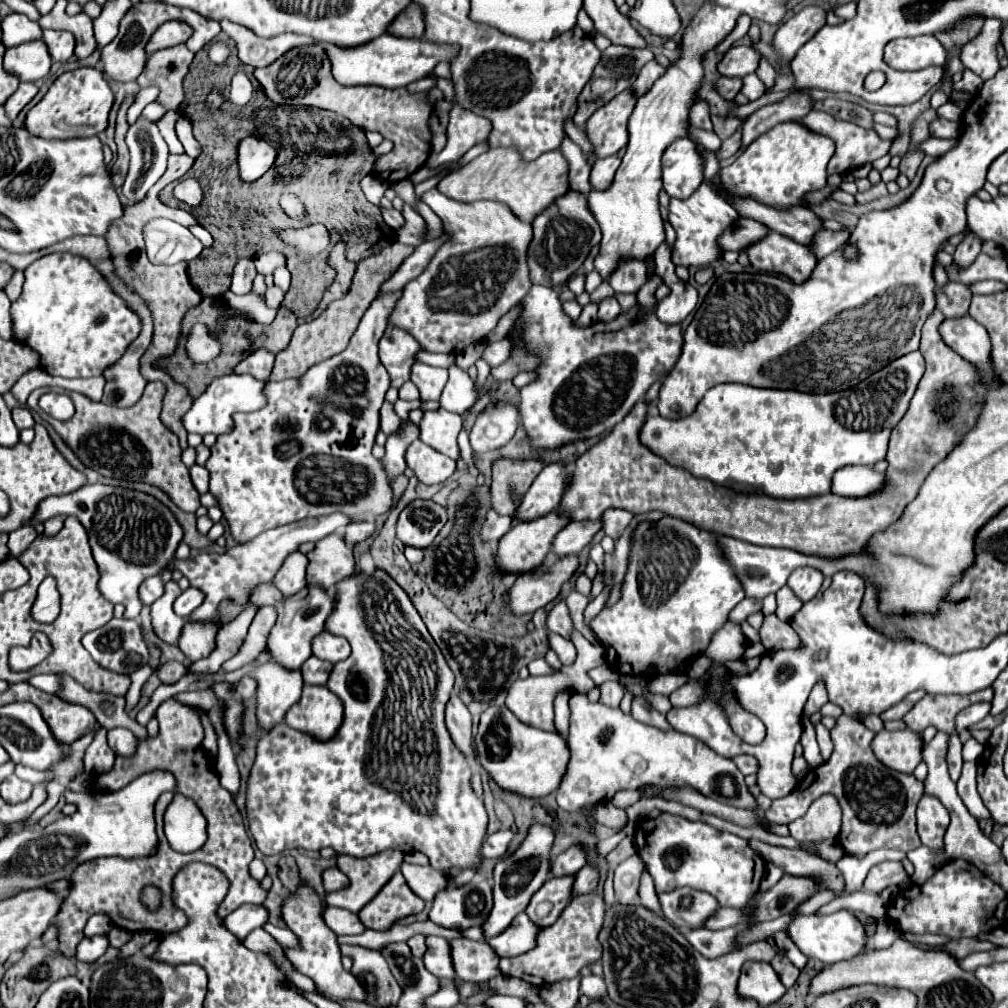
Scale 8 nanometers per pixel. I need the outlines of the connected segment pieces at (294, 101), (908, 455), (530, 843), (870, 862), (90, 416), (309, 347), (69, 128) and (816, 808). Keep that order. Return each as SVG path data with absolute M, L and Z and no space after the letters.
M308 45L308 47L300 47L300 49L292 49L288 51L284 57L280 57L278 61L274 61L268 67L256 69L254 77L258 79L258 83L264 87L264 93L270 101L278 103L278 105L304 105L304 107L320 107L320 109L328 109L334 113L344 115L352 125L356 127L364 127L366 131L378 131L384 139L394 143L394 149L384 155L382 159L376 159L376 169L374 169L374 177L386 183L396 183L406 179L408 175L412 175L418 167L424 165L424 161L428 159L430 153L430 131L428 131L428 117L432 107L428 105L424 93L420 95L408 95L406 89L384 89L384 87L376 87L376 85L358 85L358 87L344 87L340 83L334 81L332 73L330 73L330 61L324 53L324 49L320 45Z
M935 309L928 315L928 321L924 323L922 329L922 341L920 341L920 353L926 359L926 373L918 383L918 389L910 401L908 413L902 417L902 421L896 425L890 437L890 449L888 449L888 469L884 473L884 485L880 491L868 495L868 497L840 497L834 493L826 493L820 497L810 497L810 499L796 499L796 501L780 501L772 499L764 493L746 493L746 495L736 495L728 491L726 487L718 487L708 479L698 479L692 473L672 467L666 459L654 455L650 449L640 445L638 441L638 431L646 419L646 403L638 401L634 409L612 429L610 435L606 435L600 443L596 443L592 449L588 449L578 461L576 469L570 475L568 487L562 495L562 501L558 505L560 513L568 513L572 521L596 521L602 517L602 513L608 507L624 507L632 511L634 515L638 513L648 513L648 511L664 511L666 515L672 517L682 517L684 521L690 521L706 531L718 533L718 535L728 535L736 537L740 541L752 543L752 545L766 545L766 547L786 547L804 555L812 557L824 557L824 559L842 559L848 555L860 555L864 553L866 545L870 543L870 537L888 529L892 523L896 523L904 507L916 499L916 493L920 491L924 479L928 473L948 457L948 453L956 447L958 439L964 439L966 433L970 433L984 409L984 395L986 395L986 385L982 385L982 373L976 369L976 365L964 361L954 349L944 345L938 325L945 319L943 313Z
M532 825L528 837L520 845L520 849L510 855L508 859L500 859L494 867L494 907L492 913L488 915L488 921L482 925L484 939L496 937L502 933L512 919L522 913L530 901L530 897L542 887L542 883L550 877L550 847L554 841L554 831L546 825Z
M878 849L871 851L864 857L842 857L836 867L844 877L844 889L846 893L856 893L862 889L862 885L868 871L873 865L884 862L886 860L902 861L906 859L907 855L903 851Z
M160 381L148 383L140 401L132 405L132 409L116 409L112 405L96 403L90 397L66 391L66 395L74 401L76 413L68 421L52 419L38 407L38 399L46 391L58 391L52 387L40 387L30 393L28 407L36 411L42 419L46 419L56 433L64 439L64 443L74 451L74 455L90 469L98 471L104 477L112 477L118 481L142 481L162 489L182 511L194 513L200 507L198 491L190 481L188 467L182 463L182 449L178 445L178 437L168 431L160 421L164 385Z
M392 243L390 247L382 249L378 255L372 255L368 259L362 259L358 263L358 269L356 269L356 275L352 279L352 287L350 291L338 299L338 301L332 301L322 313L320 317L312 319L310 323L302 323L294 329L294 335L292 335L292 341L290 345L280 351L276 355L276 363L274 363L274 369L272 369L272 375L270 379L272 381L282 381L282 379L288 379L288 377L300 377L302 373L308 371L308 367L340 353L346 349L350 337L354 335L364 311L368 309L368 305L376 299L376 293L380 289L380 285L400 267L400 263L412 255L412 249L410 245L402 245L402 243Z
M82 67L76 71L68 71L68 73L62 73L50 85L50 89L42 97L42 101L36 103L28 111L28 115L24 119L24 129L28 129L28 133L32 133L36 137L44 137L44 139L92 137L106 129L112 103L114 103L114 93L98 69Z
M824 795L812 801L808 813L792 821L788 829L796 841L820 841L826 837L838 837L840 821L842 813L836 797Z

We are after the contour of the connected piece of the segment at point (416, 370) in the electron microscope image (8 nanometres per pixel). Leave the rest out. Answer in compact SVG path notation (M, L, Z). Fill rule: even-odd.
M414 363L410 379L418 387L420 399L424 399L424 401L434 399L436 401L448 381L448 371L440 369L440 367L430 367L424 363Z

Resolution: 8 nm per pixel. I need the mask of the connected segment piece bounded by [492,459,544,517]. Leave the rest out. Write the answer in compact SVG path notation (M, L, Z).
M500 459L494 463L492 477L492 507L494 511L512 517L516 503L510 501L510 489L524 495L536 475L542 471L540 461L506 461Z

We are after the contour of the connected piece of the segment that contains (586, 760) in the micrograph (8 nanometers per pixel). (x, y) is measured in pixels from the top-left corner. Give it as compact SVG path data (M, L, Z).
M574 693L570 697L570 761L568 769L564 773L564 781L560 783L556 791L556 801L558 807L564 811L576 811L588 803L598 803L598 801L610 801L612 795L620 789L640 789L644 785L690 785L698 789L700 793L724 801L726 805L732 807L742 807L742 809L758 809L756 797L750 793L748 785L744 783L744 775L738 771L732 759L720 757L712 749L708 749L704 743L698 739L678 733L678 731L660 731L650 725L644 725L636 721L632 715L624 715L620 709L606 707L602 703L590 703L584 693Z

